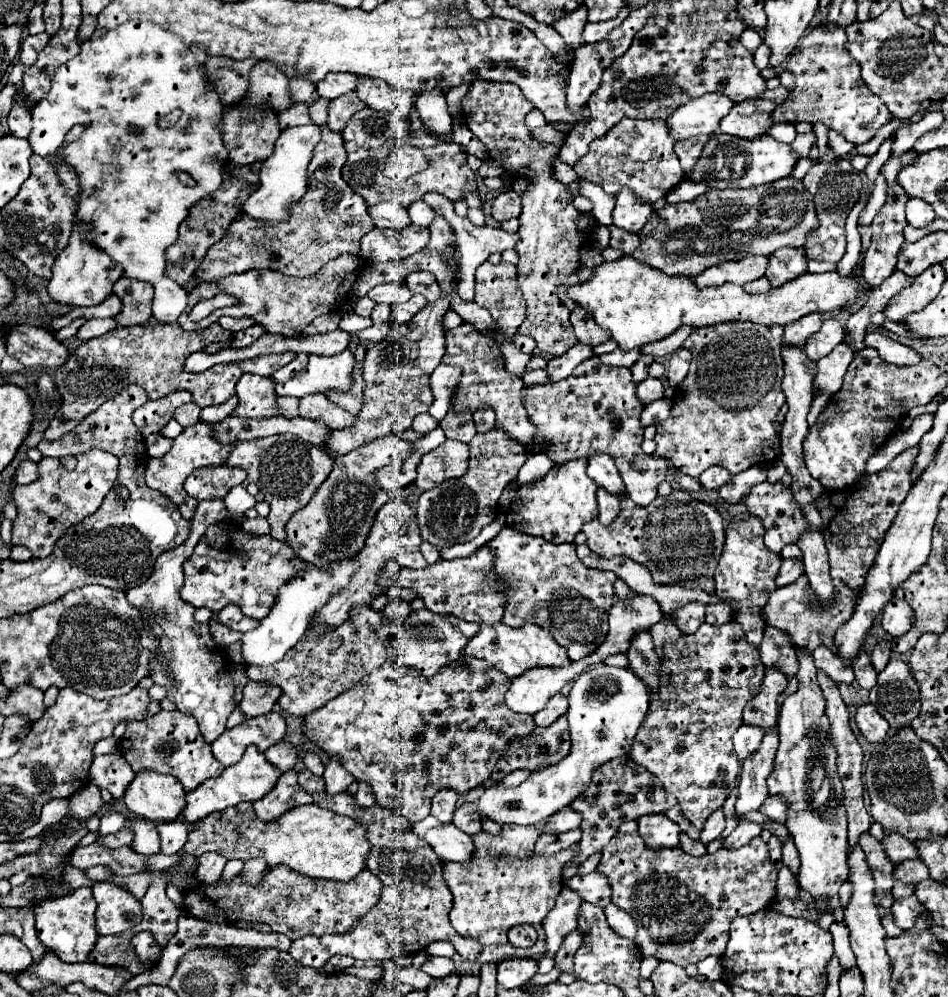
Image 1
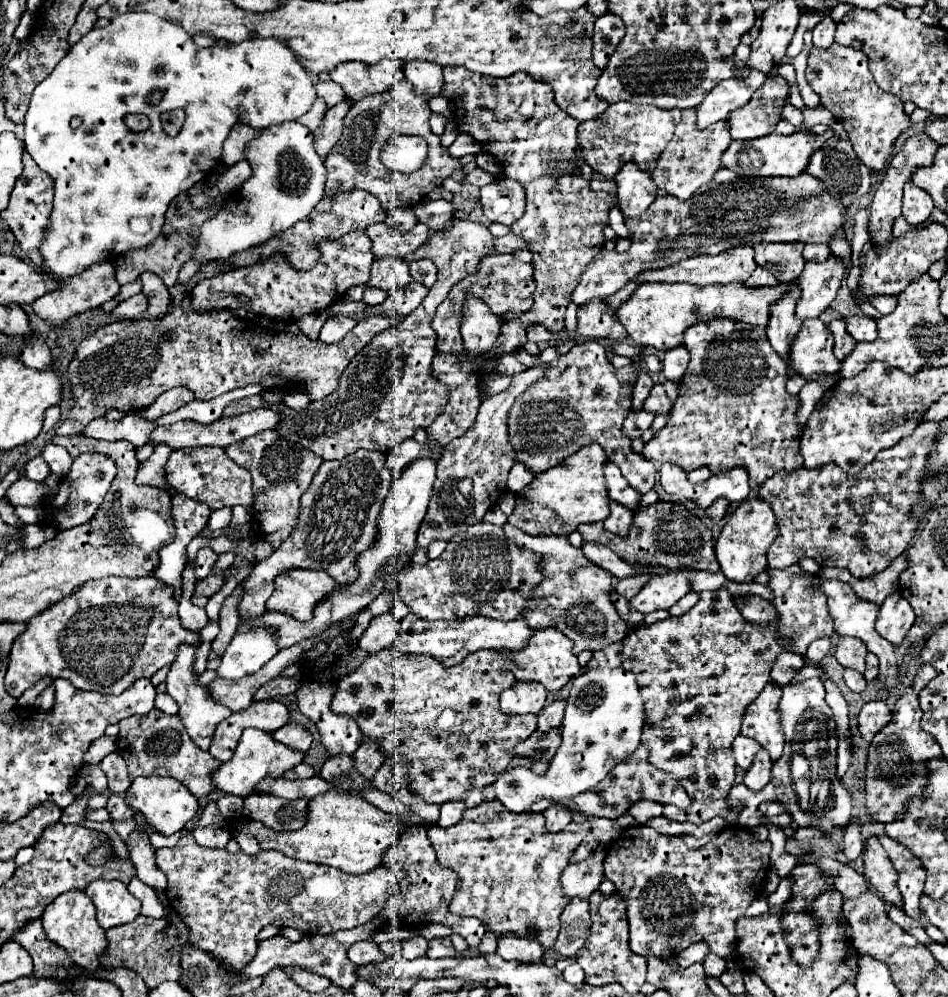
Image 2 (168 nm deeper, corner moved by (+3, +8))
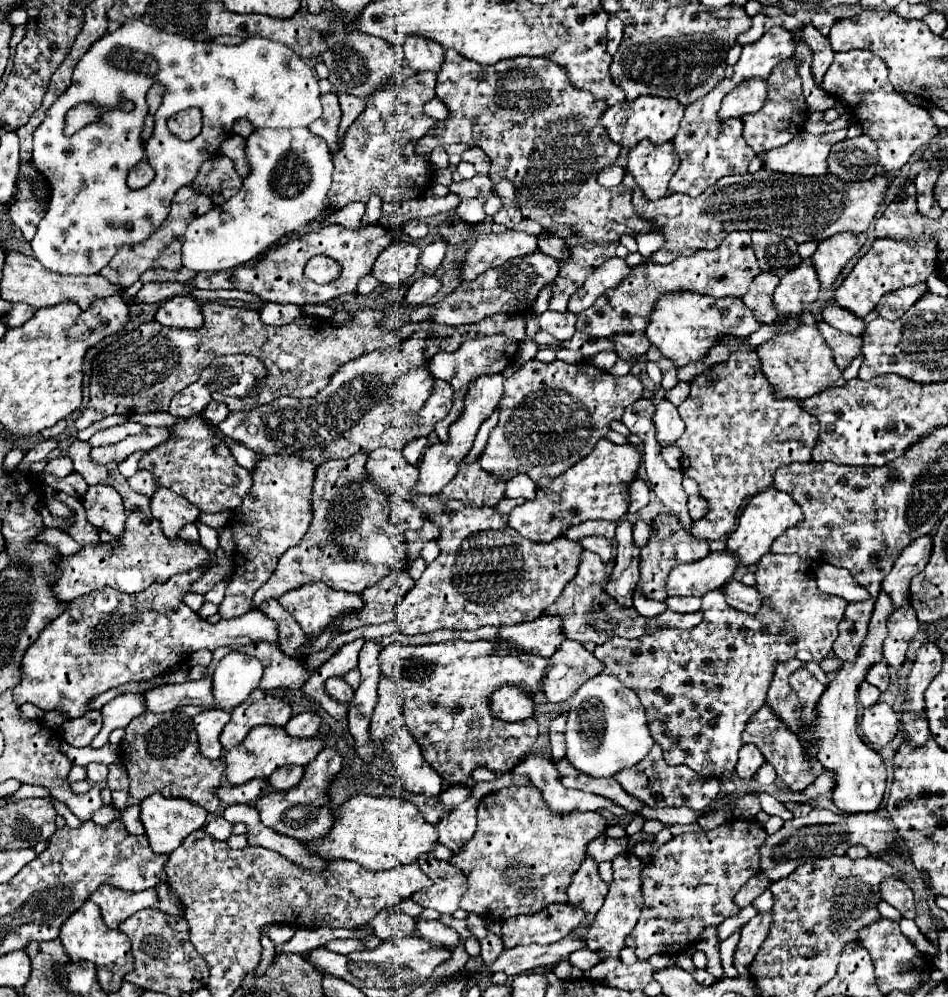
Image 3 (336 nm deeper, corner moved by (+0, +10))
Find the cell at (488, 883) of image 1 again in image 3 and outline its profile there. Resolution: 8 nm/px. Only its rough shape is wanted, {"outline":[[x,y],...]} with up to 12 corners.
{"outline":[[531,787],[481,799],[449,863],[467,913],[567,901],[599,813],[555,817]]}

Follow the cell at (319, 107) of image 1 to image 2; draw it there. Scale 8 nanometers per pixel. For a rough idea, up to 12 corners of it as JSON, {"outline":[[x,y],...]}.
{"outline":[[334,81],[316,83],[318,97],[328,107],[346,99],[340,85]]}

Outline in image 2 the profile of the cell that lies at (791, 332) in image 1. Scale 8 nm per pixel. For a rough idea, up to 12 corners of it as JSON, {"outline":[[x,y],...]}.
{"outline":[[808,261],[798,279],[798,319],[818,317],[836,297],[844,263]]}

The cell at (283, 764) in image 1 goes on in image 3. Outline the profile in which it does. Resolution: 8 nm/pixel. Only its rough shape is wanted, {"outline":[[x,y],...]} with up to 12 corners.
{"outline":[[299,713],[285,731],[291,737],[309,739],[317,735],[319,715]]}

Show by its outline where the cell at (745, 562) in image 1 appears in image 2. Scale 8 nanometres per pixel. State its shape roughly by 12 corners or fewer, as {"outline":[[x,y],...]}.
{"outline":[[744,499],[716,541],[730,581],[766,569],[778,537],[770,503]]}

